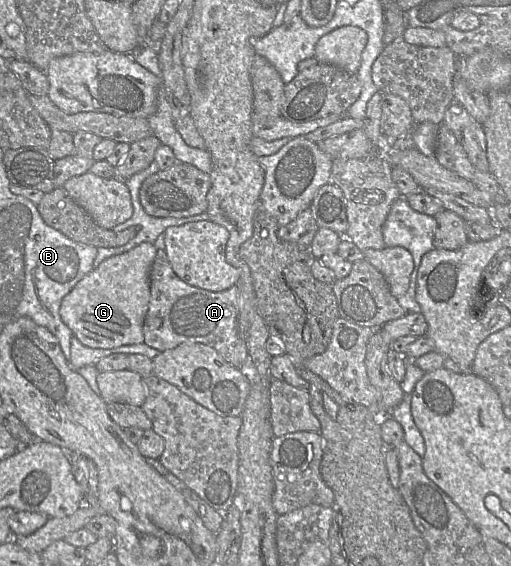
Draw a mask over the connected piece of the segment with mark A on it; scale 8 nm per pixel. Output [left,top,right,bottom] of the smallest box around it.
[143,250,248,368]

